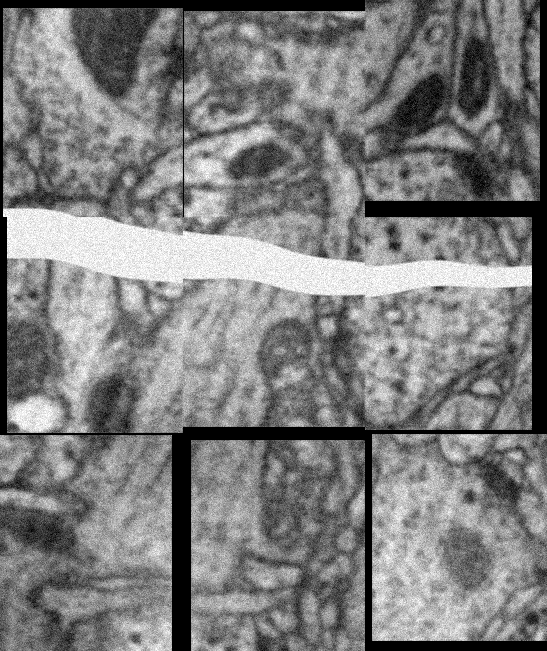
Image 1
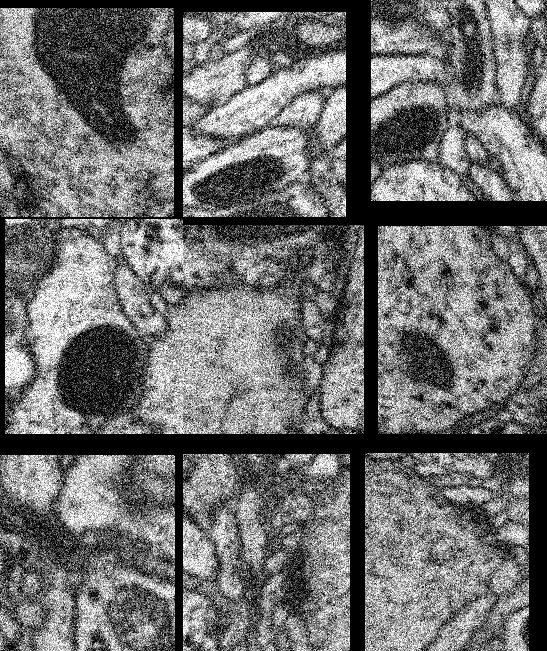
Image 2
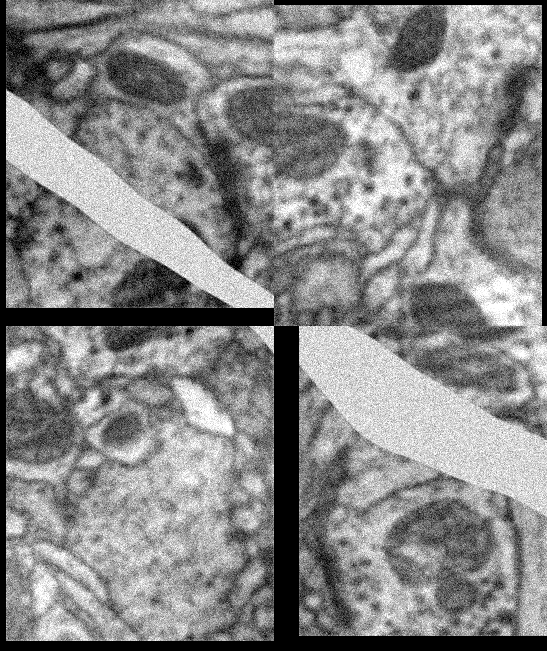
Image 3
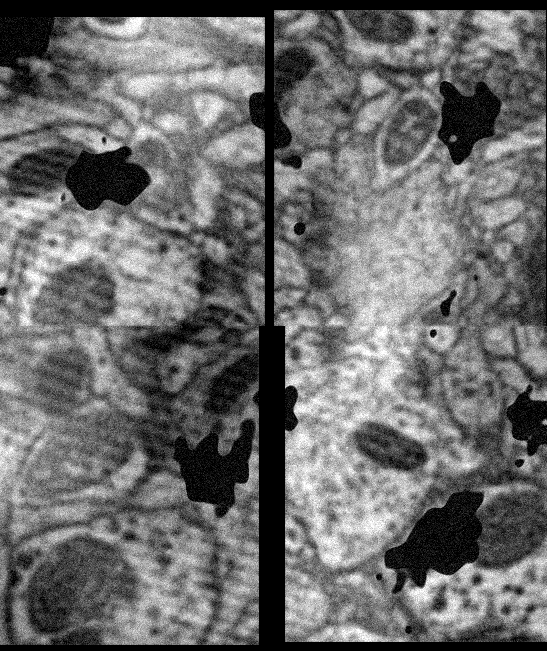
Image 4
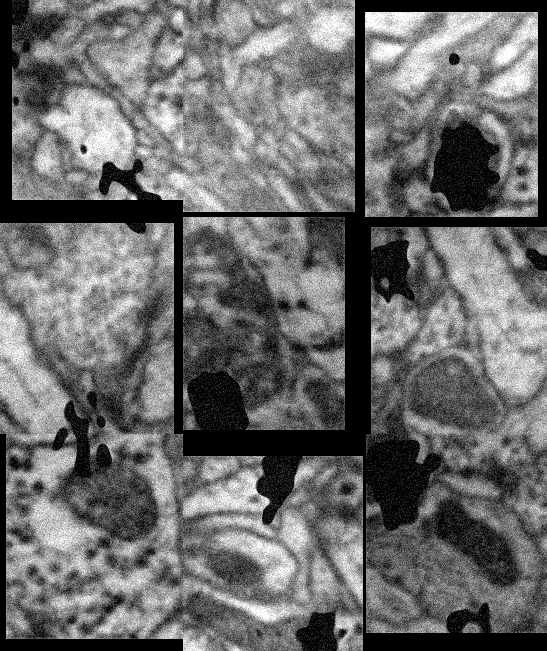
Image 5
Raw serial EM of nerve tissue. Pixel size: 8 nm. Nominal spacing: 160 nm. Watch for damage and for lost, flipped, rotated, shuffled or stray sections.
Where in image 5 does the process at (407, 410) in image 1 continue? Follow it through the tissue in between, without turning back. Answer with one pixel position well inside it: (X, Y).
(332, 244)

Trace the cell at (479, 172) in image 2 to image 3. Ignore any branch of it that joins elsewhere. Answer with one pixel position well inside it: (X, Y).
(77, 85)

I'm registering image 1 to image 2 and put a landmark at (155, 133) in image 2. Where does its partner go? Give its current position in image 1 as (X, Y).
(177, 106)

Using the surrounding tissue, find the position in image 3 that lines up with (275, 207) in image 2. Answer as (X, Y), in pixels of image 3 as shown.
(260, 100)

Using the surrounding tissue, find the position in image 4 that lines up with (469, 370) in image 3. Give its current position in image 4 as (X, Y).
(73, 467)

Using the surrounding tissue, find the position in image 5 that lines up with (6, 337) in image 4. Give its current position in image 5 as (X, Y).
(535, 301)

